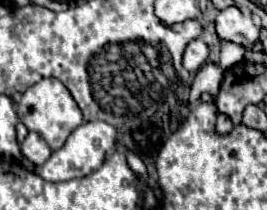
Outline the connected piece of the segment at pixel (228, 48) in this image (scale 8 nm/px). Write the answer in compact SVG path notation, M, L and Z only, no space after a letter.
M225 43L225 47L221 49L221 61L219 61L219 67L221 69L231 69L233 65L237 65L241 59L243 59L243 53L245 49L235 45L235 43Z

